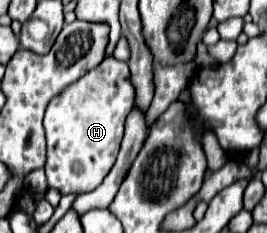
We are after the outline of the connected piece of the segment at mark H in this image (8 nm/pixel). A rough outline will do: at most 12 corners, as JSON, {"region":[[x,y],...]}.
{"region":[[107,56],[49,102],[49,188],[83,194],[115,164],[133,110]]}

